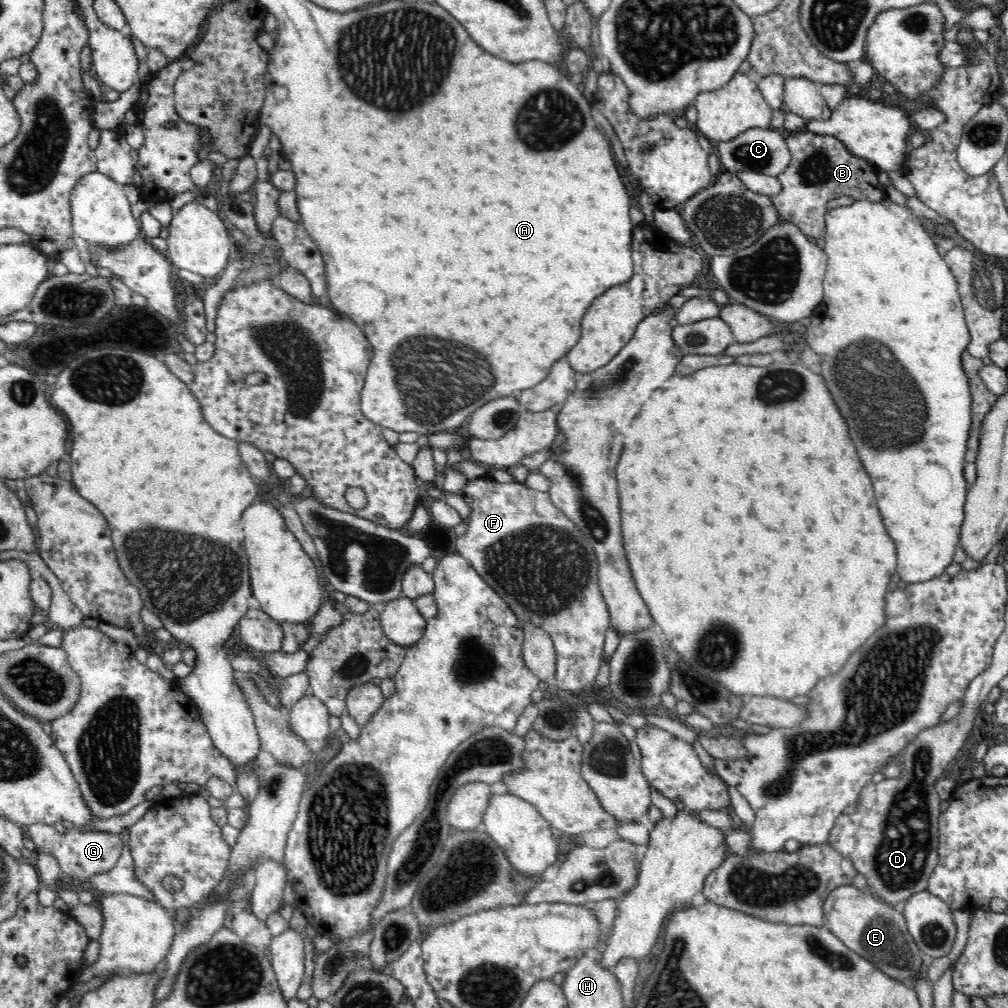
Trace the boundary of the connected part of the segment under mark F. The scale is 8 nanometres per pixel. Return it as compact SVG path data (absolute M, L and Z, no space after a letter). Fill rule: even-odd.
M476 478L469 480L464 488L457 493L464 498L464 503L470 508L468 516L464 516L467 531L456 539L457 552L462 555L472 565L477 573L506 601L506 604L513 610L513 613L519 620L525 620L545 632L551 637L556 651L556 676L554 676L555 690L572 690L579 692L592 686L596 680L600 666L602 666L602 650L604 650L605 634L610 628L610 611L608 605L602 596L602 591L598 586L598 559L594 554L594 549L587 539L587 533L581 531L576 523L572 522L566 514L562 513L558 507L553 504L550 496L546 492L530 490L525 483L500 483L493 478Z

